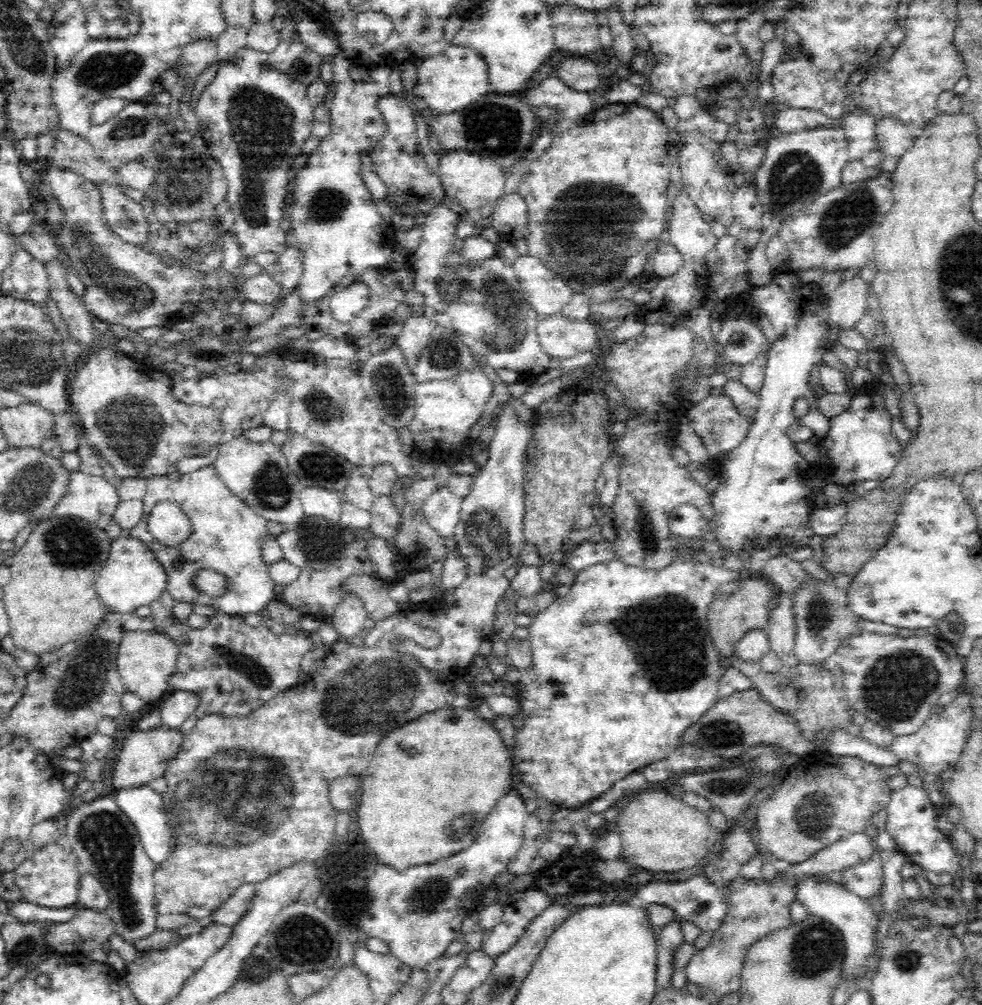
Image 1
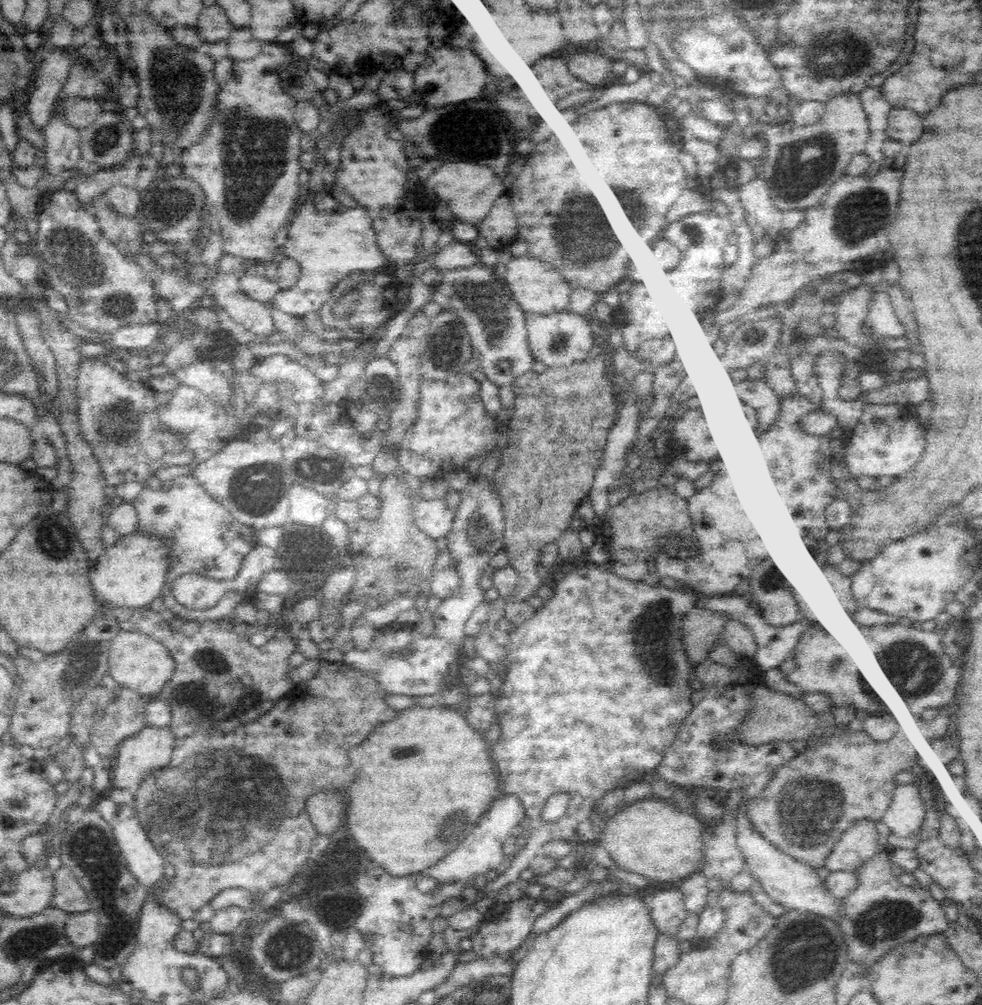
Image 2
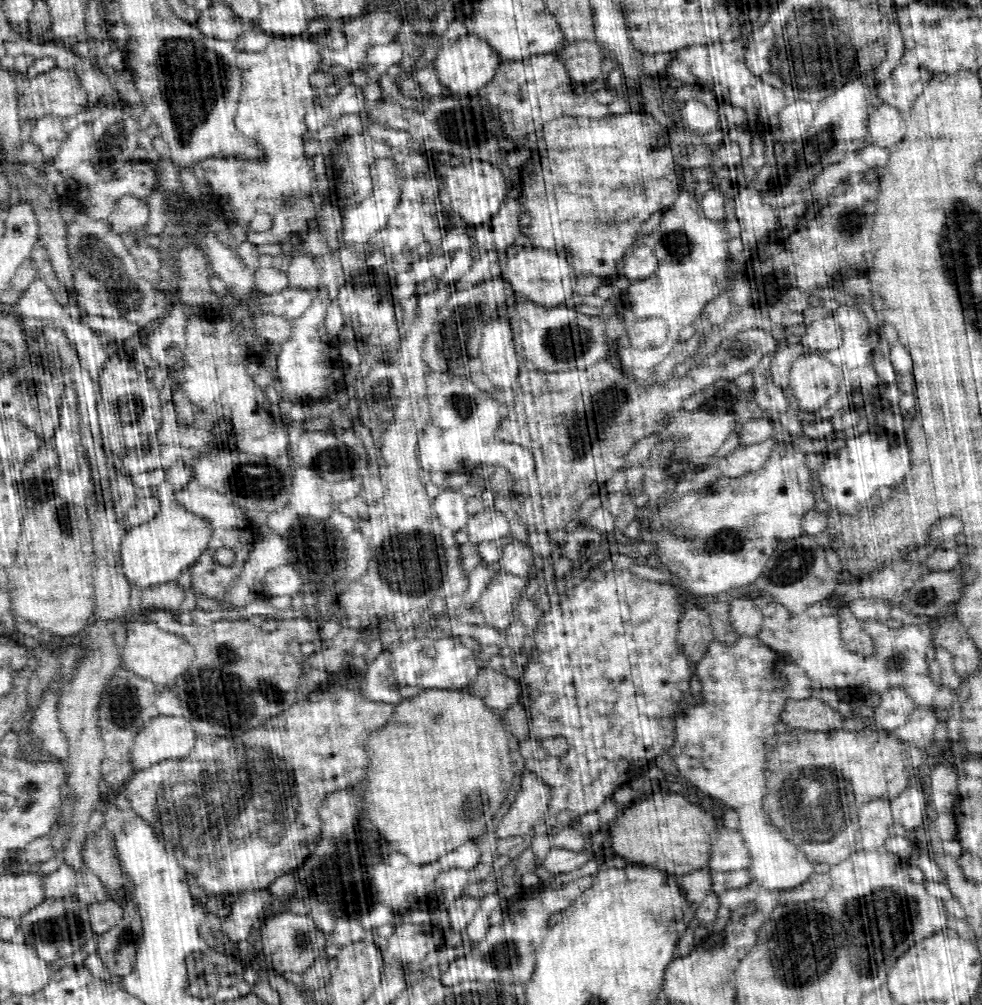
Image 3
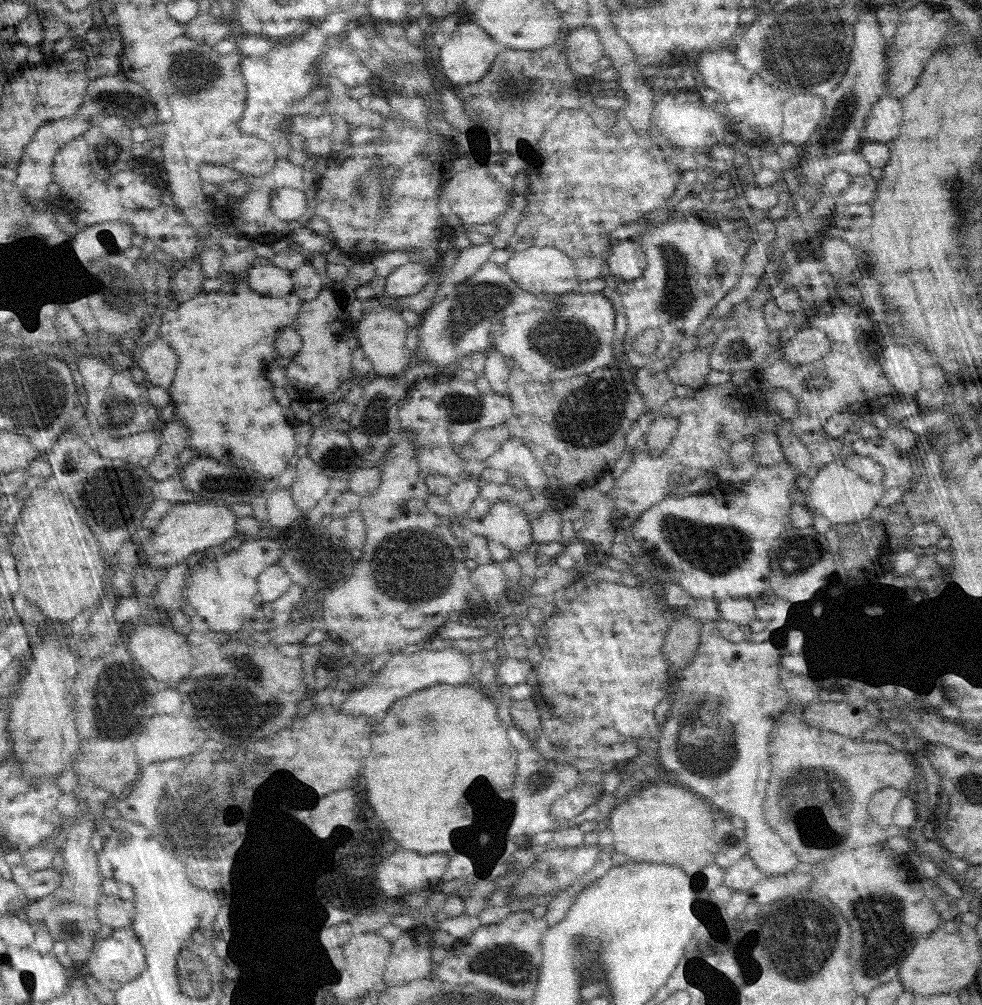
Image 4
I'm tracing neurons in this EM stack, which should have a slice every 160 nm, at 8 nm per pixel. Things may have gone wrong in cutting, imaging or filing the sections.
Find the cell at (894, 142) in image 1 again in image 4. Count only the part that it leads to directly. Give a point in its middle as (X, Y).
(883, 125)

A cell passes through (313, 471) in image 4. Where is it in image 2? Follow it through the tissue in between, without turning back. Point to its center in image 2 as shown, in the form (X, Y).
(308, 508)

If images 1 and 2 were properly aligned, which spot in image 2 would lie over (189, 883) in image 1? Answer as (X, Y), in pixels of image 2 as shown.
(178, 890)

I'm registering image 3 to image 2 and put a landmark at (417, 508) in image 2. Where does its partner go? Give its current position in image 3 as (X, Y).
(428, 502)

